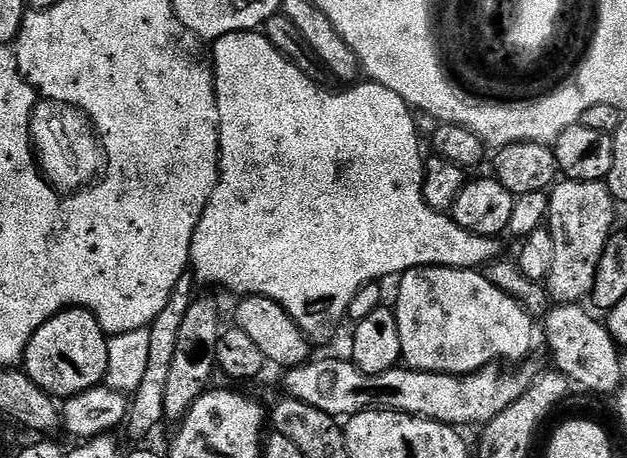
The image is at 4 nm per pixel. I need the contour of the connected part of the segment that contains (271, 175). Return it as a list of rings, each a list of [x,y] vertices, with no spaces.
[[[258,31],[229,33],[219,37],[212,45],[212,68],[214,71],[214,90],[218,100],[218,151],[220,168],[218,182],[212,191],[210,201],[200,215],[200,223],[192,235],[190,244],[189,268],[199,282],[207,281],[210,285],[219,285],[230,293],[238,293],[242,297],[267,297],[278,301],[288,315],[300,326],[311,342],[326,341],[334,333],[334,328],[341,323],[350,312],[352,299],[356,299],[356,291],[365,285],[381,282],[381,277],[397,278],[410,269],[425,269],[427,265],[439,265],[445,269],[459,271],[478,271],[490,264],[499,256],[499,242],[493,237],[481,237],[464,231],[454,222],[453,217],[437,213],[422,194],[422,175],[424,172],[424,156],[418,146],[418,125],[414,122],[411,106],[406,104],[396,91],[388,91],[388,87],[373,83],[354,83],[343,93],[329,93],[321,89],[307,74],[302,73],[280,53],[268,39]]]

